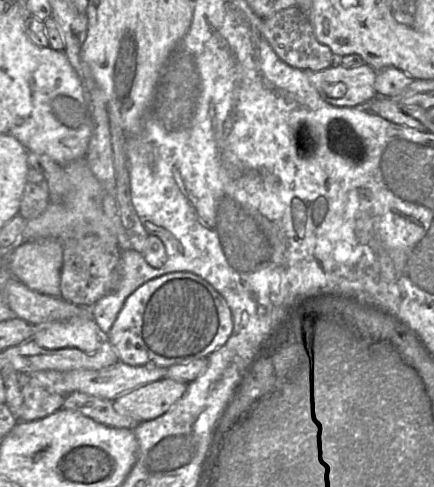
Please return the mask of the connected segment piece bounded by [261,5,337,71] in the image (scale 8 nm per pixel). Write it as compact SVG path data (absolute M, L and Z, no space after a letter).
M297 5L278 11L269 18L262 19L261 33L276 55L291 67L301 70L321 71L337 61L337 57L331 49L316 39L306 13Z

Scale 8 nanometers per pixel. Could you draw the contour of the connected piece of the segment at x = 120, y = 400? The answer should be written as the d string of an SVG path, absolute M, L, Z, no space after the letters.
M163 378L121 394L113 401L115 410L137 423L163 415L185 393L188 383Z

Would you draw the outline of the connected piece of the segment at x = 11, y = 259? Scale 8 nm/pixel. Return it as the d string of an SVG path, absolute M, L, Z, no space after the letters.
M53 238L19 241L7 257L13 277L31 290L60 296L62 242Z

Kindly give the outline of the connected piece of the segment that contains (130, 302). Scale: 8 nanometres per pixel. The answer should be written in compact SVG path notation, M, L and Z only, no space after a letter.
M186 271L166 273L139 286L124 302L107 340L120 362L163 366L207 358L233 330L231 309L206 280Z

